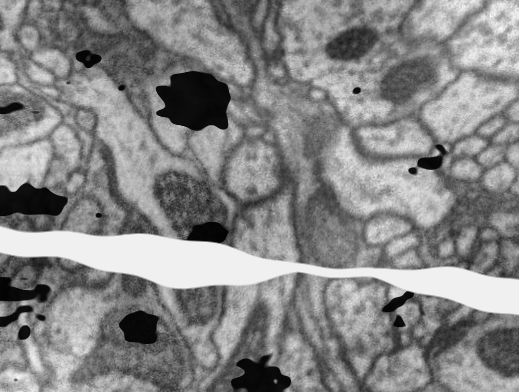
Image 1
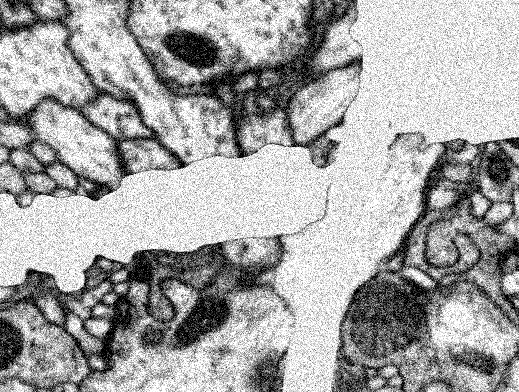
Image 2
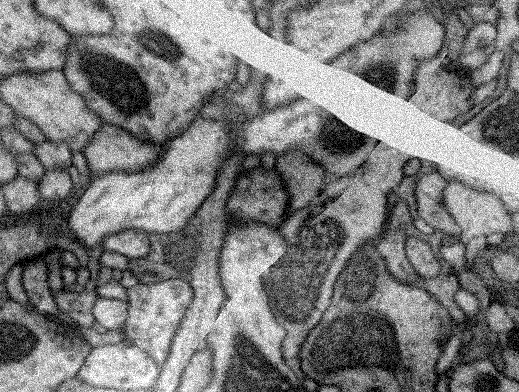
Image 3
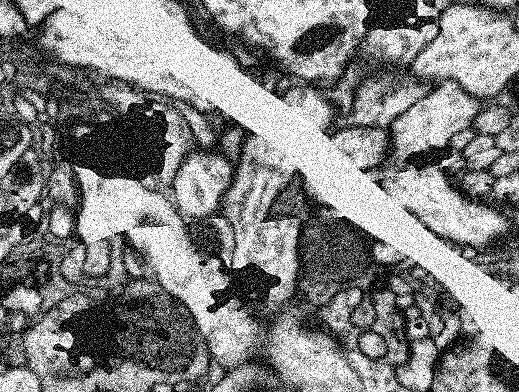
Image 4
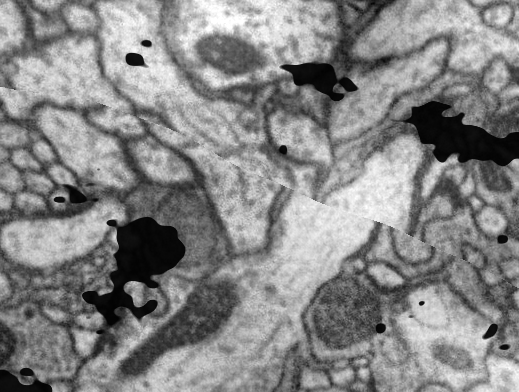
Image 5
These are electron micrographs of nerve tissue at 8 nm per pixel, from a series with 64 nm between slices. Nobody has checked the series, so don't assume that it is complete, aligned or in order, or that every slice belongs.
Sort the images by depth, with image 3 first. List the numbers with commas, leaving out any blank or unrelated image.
3, 1, 4, 2, 5

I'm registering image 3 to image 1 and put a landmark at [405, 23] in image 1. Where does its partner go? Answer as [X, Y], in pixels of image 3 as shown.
[120, 23]

